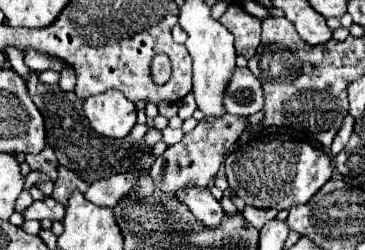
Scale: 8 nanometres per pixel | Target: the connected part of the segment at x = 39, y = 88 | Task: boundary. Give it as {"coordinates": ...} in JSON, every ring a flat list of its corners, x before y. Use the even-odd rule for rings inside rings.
{"coordinates":[[29,71,27,79,29,97,45,117,45,131,47,131,47,145,53,147,57,153,57,159,63,167,77,173,87,183,127,173,127,171,143,171,149,173,151,165,155,163,153,145,145,145,143,141,131,141,131,139,107,139,91,129,87,123,87,117,83,113,83,101,75,95,75,91,63,91,59,85,45,85,39,81,37,71]]}

